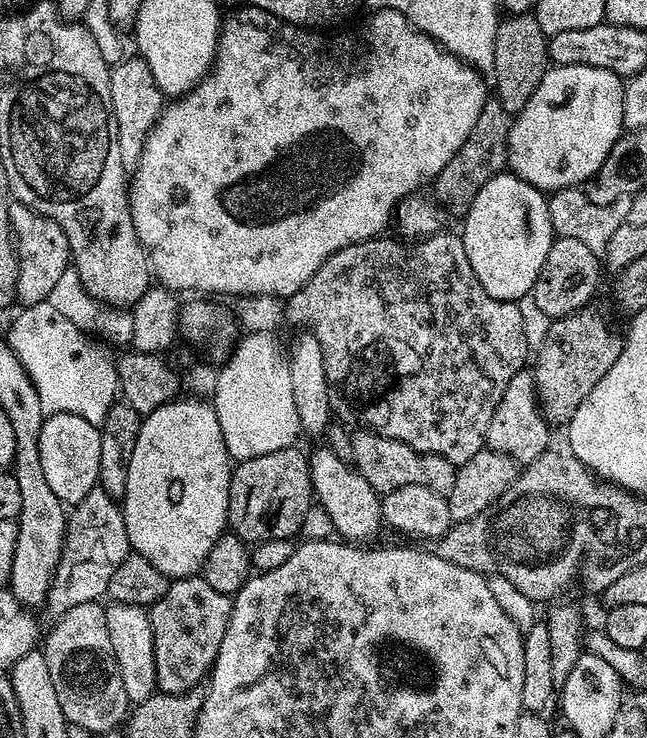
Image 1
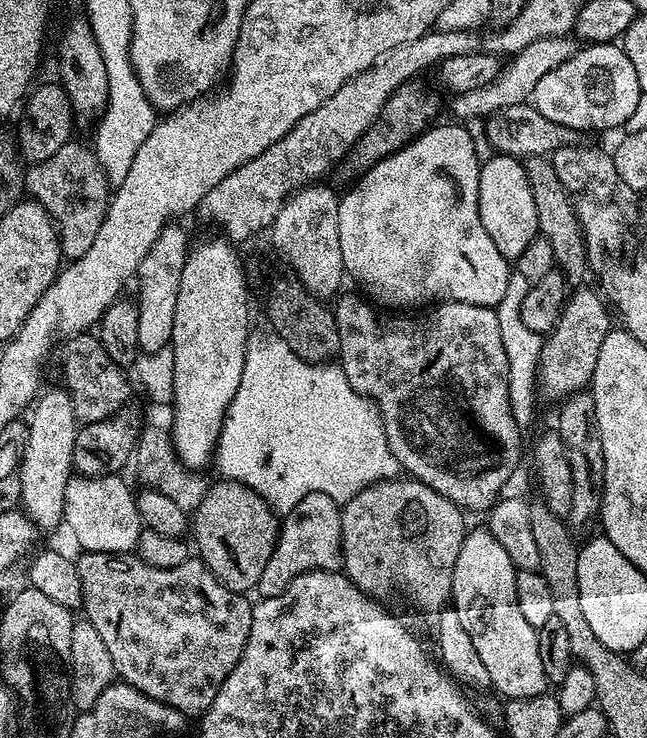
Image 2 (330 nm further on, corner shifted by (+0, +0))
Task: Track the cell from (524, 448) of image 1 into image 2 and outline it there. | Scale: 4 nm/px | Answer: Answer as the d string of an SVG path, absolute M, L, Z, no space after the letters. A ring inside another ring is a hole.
M576 286L571 289L564 309L560 311L559 322L547 333L534 379L541 401L562 402L571 392L587 389L592 383L594 366L598 366L598 350L602 350L606 334L613 331L614 324L608 317L610 308L605 297L595 287L594 289L584 287Z

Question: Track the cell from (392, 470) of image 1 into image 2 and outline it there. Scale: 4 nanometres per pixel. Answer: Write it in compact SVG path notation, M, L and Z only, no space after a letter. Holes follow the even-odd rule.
M415 478L379 480L366 486L354 498L343 501L341 514L342 571L357 588L368 596L384 598L396 587L405 588L408 596L420 608L432 614L439 613L449 601L452 592L452 571L458 550L466 535L465 513L454 502L438 494Z

